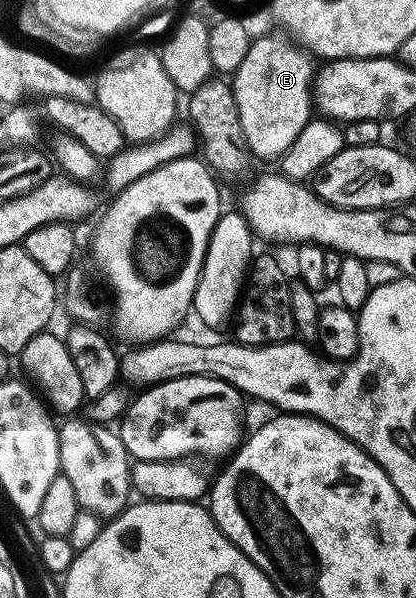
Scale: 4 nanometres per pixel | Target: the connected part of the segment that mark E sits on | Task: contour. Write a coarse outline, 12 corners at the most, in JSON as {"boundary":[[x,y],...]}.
{"boundary":[[258,37],[231,82],[254,159],[315,118],[314,59]]}

